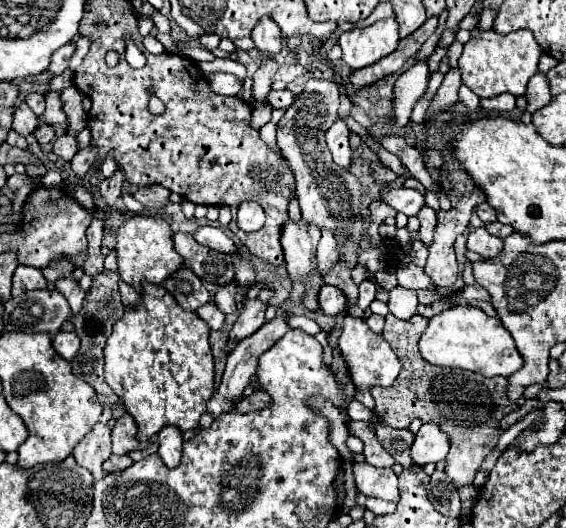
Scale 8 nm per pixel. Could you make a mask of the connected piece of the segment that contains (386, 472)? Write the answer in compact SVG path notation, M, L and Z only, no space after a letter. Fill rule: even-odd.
M354 463L354 477L358 491L366 497L378 497L398 503L398 479L390 467L378 469L368 463Z

